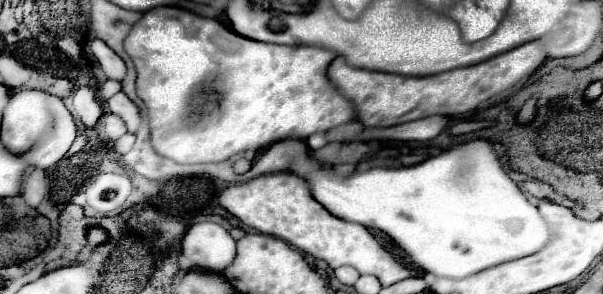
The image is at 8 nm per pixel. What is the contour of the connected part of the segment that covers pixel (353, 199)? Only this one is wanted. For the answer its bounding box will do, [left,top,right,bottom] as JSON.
[289,141,549,277]

